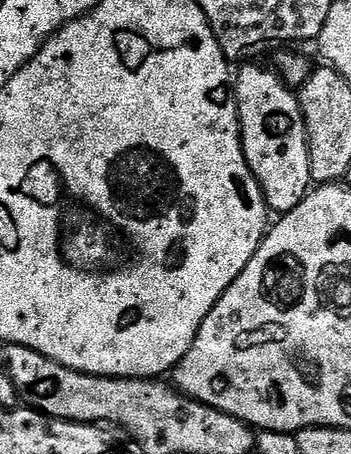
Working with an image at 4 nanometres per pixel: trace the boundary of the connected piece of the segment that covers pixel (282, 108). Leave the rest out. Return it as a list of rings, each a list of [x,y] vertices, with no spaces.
[[[248,64],[241,72],[237,71],[234,76],[234,95],[240,115],[240,141],[244,143],[246,162],[268,199],[269,209],[273,213],[283,214],[294,210],[294,206],[306,199],[314,181],[310,174],[308,135],[299,95],[281,78],[279,72],[268,68],[260,64]]]

